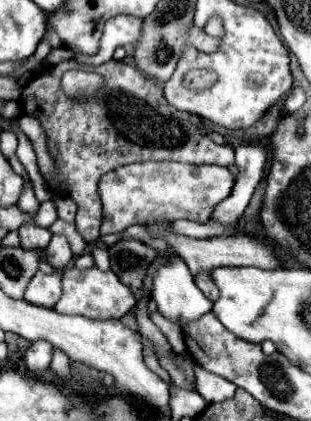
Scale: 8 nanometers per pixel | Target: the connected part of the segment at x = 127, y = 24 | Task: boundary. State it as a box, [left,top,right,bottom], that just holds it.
[75,16,143,66]

